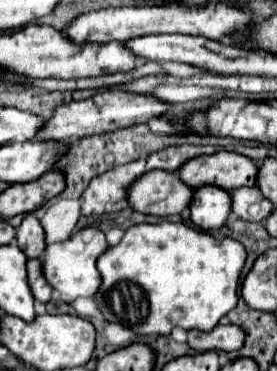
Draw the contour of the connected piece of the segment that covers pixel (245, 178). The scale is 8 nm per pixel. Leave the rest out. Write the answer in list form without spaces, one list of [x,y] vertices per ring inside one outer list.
[[[222,150],[212,156],[200,156],[188,160],[178,170],[178,174],[182,182],[192,188],[216,184],[224,190],[234,190],[240,186],[254,186],[258,176],[258,166],[242,154]]]

